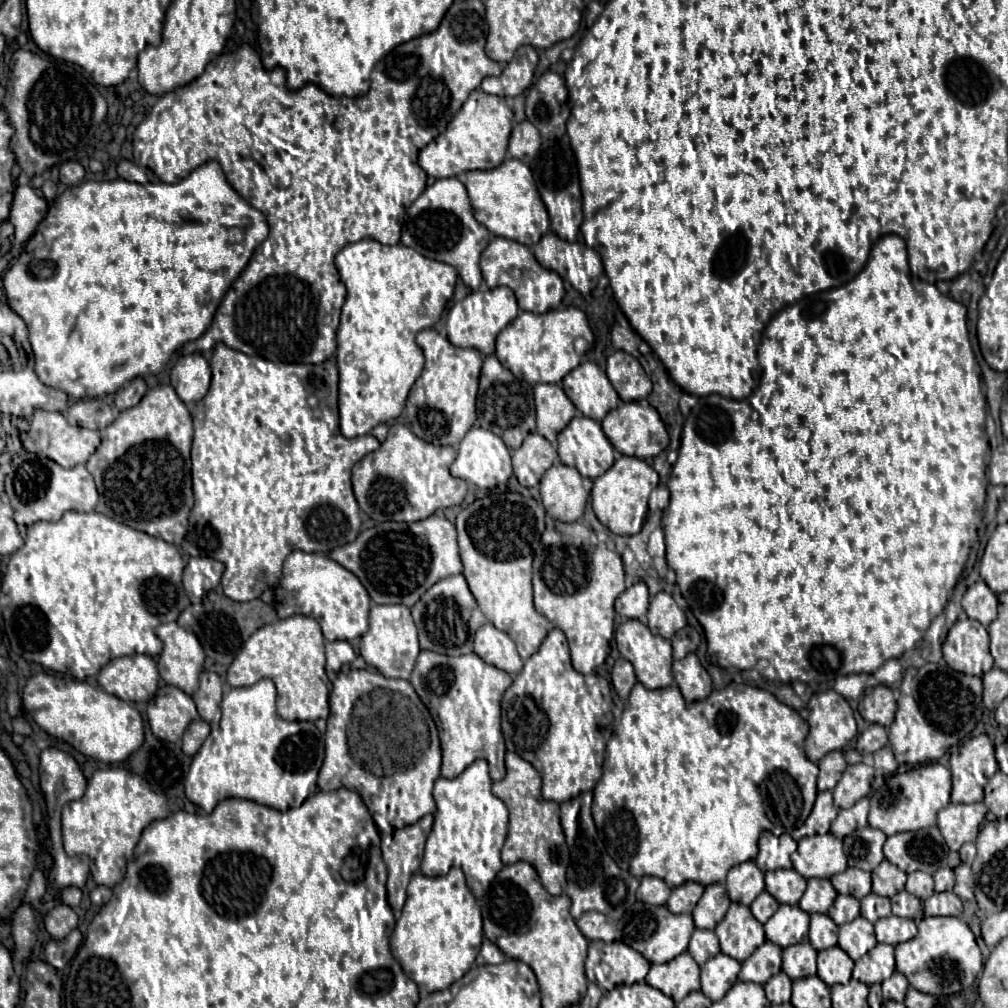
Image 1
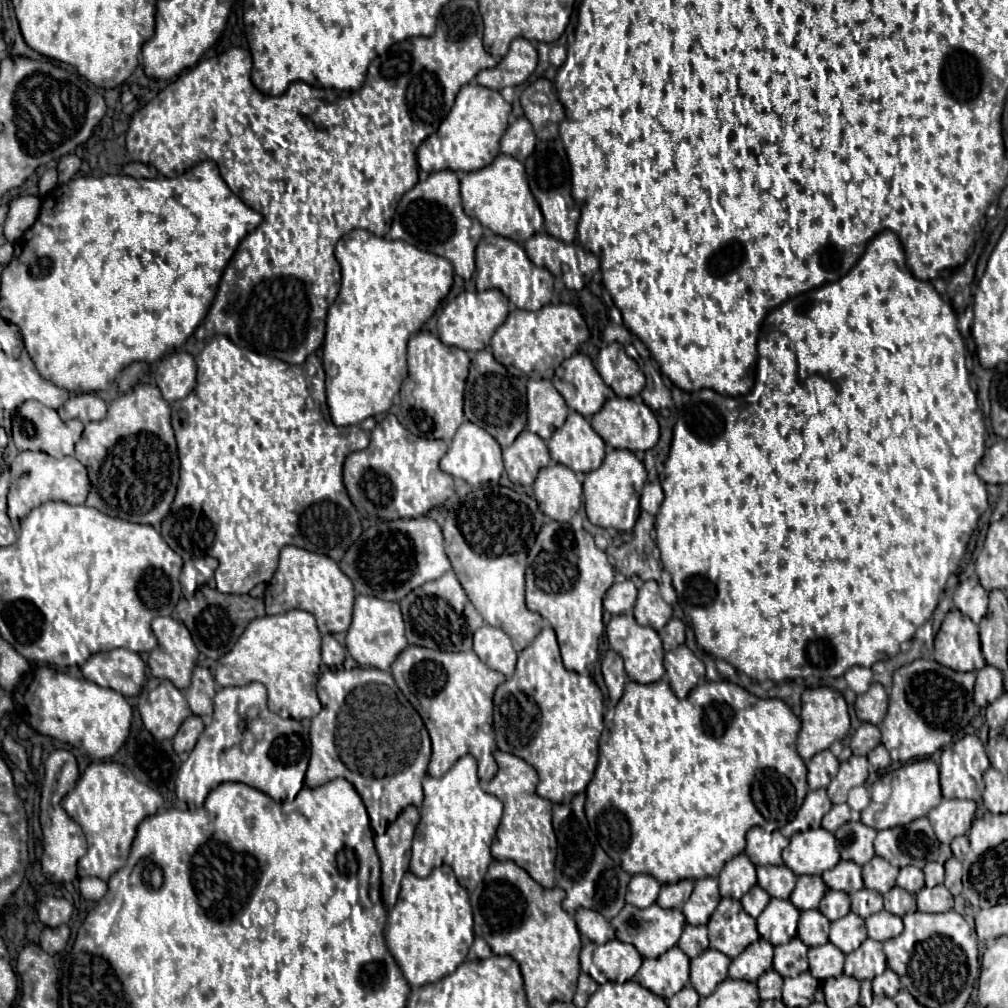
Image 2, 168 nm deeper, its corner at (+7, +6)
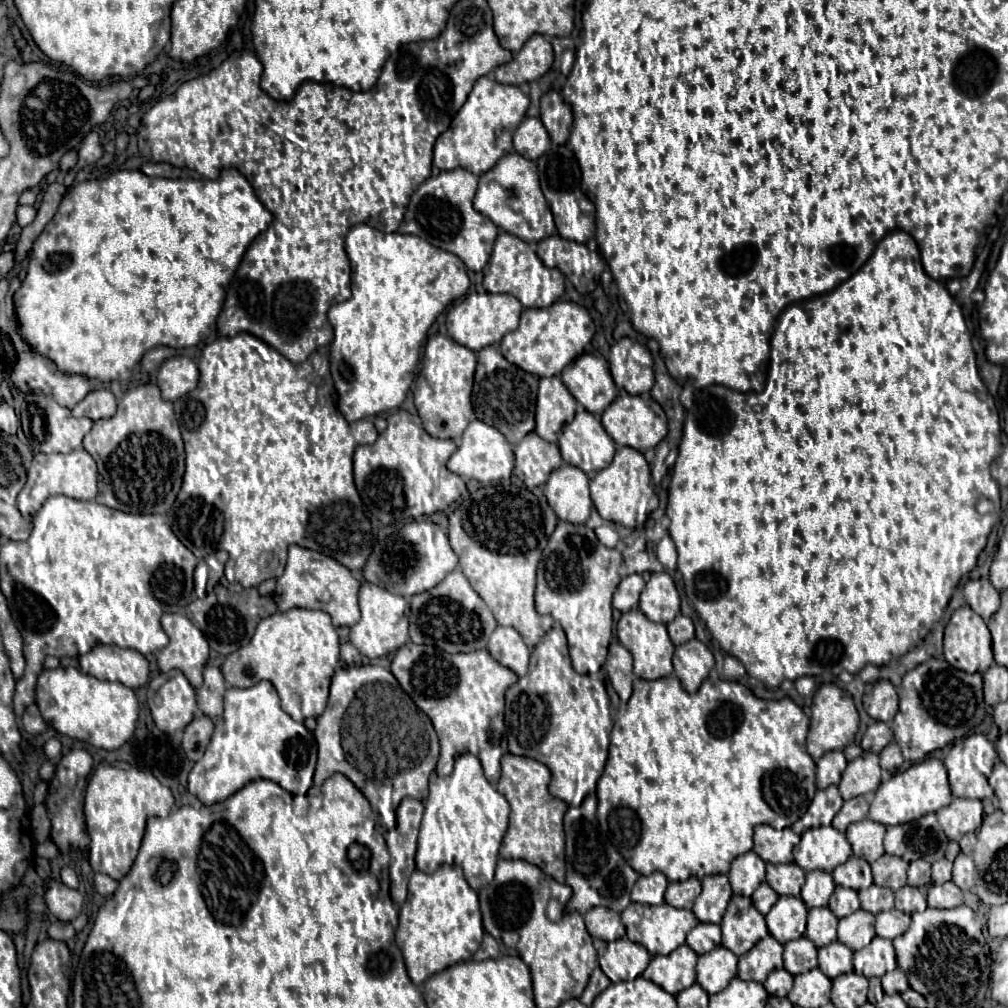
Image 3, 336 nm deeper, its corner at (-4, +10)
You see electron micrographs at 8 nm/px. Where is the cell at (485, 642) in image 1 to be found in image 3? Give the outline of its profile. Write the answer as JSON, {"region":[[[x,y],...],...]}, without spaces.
{"region":[[[497,626],[489,638],[487,646],[489,654],[509,670],[513,670],[519,678],[527,674],[529,666],[529,648],[525,646],[521,634],[509,626]]]}

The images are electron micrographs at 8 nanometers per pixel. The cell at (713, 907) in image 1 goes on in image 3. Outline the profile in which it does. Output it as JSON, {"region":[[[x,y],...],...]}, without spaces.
{"region":[[[715,874],[715,876],[705,876],[701,882],[703,890],[693,904],[693,914],[697,916],[699,922],[719,924],[733,896],[729,880],[725,874]]]}

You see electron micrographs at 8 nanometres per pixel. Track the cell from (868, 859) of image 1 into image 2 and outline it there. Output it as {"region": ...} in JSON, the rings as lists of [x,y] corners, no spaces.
{"region":[[[846,822],[834,832],[834,836],[838,840],[838,850],[842,860],[850,860],[864,866],[874,856],[874,846],[872,846],[876,838],[874,828],[862,822]]]}

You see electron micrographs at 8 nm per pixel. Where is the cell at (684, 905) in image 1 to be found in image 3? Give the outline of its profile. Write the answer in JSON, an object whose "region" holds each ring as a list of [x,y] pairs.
{"region":[[[695,876],[685,880],[685,882],[671,882],[667,886],[667,890],[665,890],[665,902],[669,906],[677,906],[677,908],[689,910],[699,892],[701,892],[701,880],[695,878]]]}

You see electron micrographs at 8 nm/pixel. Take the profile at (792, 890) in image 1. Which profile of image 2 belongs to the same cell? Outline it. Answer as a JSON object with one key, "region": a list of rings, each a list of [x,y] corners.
{"region":[[[758,866],[758,886],[772,898],[790,898],[798,876],[788,866]]]}

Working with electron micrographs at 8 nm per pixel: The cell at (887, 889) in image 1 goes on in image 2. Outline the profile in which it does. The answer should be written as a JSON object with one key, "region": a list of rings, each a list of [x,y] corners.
{"region":[[[874,856],[866,866],[862,866],[862,878],[864,878],[866,888],[886,894],[886,890],[890,890],[896,884],[898,868],[894,868],[884,858]]]}

